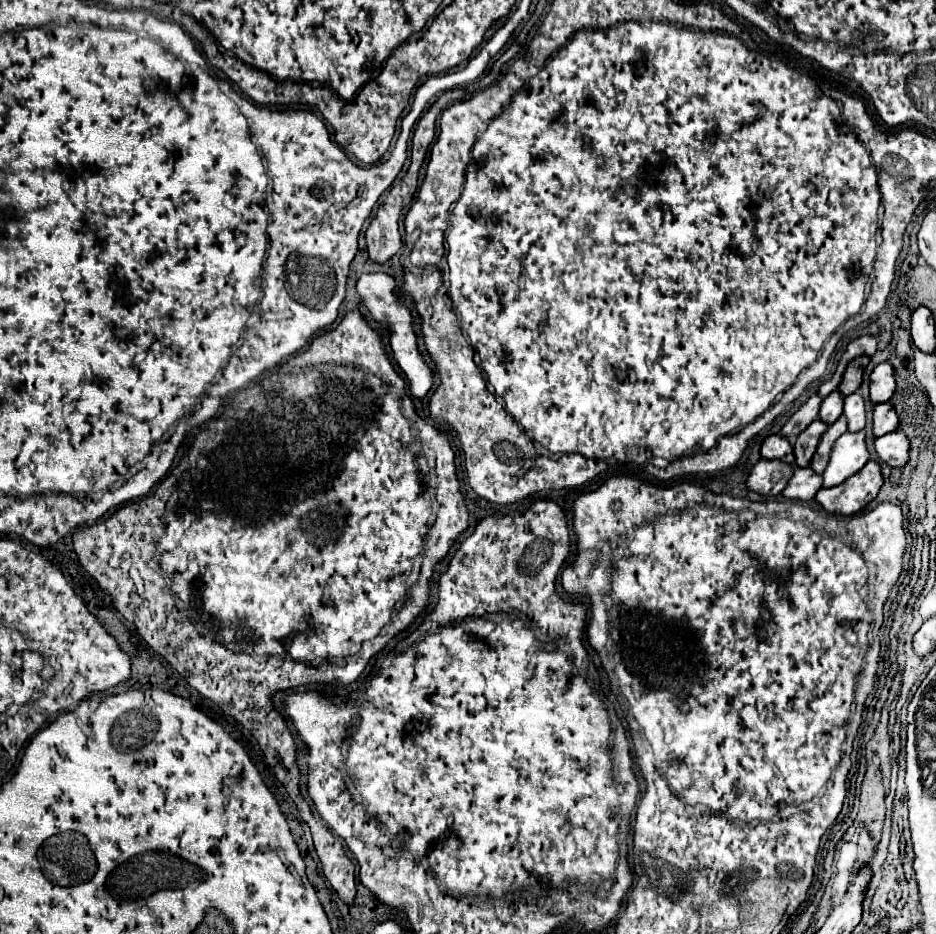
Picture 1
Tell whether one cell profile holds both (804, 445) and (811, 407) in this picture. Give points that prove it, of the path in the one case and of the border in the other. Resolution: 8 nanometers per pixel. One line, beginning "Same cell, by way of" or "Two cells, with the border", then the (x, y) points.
Two cells, with the border (793, 442), (799, 437), (799, 434), (801, 434), (803, 430), (806, 430), (809, 427), (809, 424), (811, 424), (813, 420), (818, 419)

